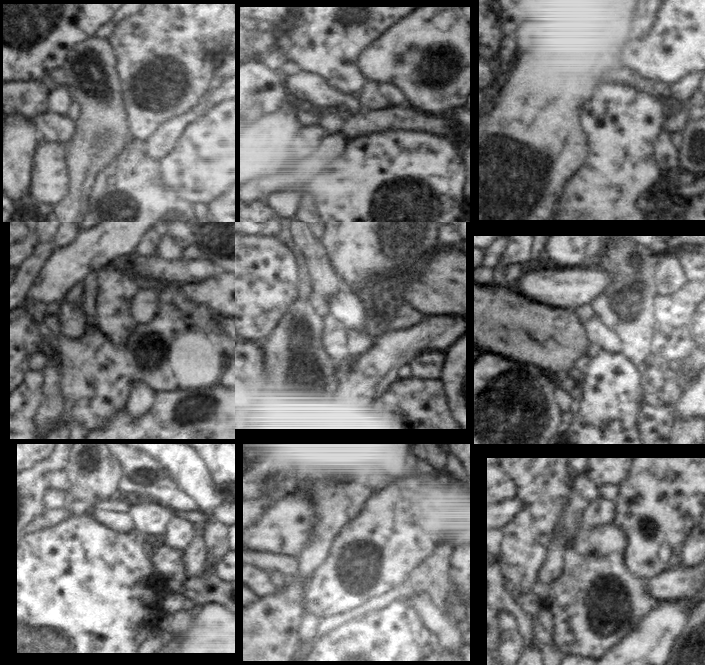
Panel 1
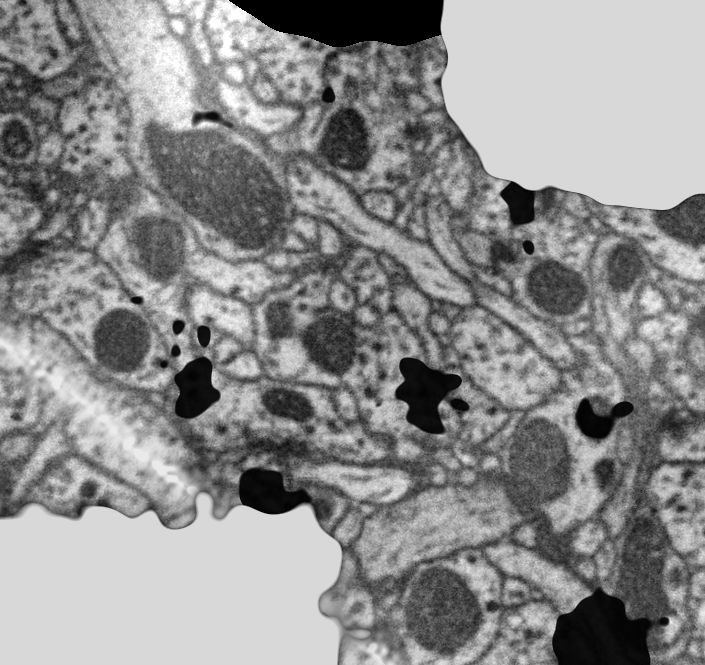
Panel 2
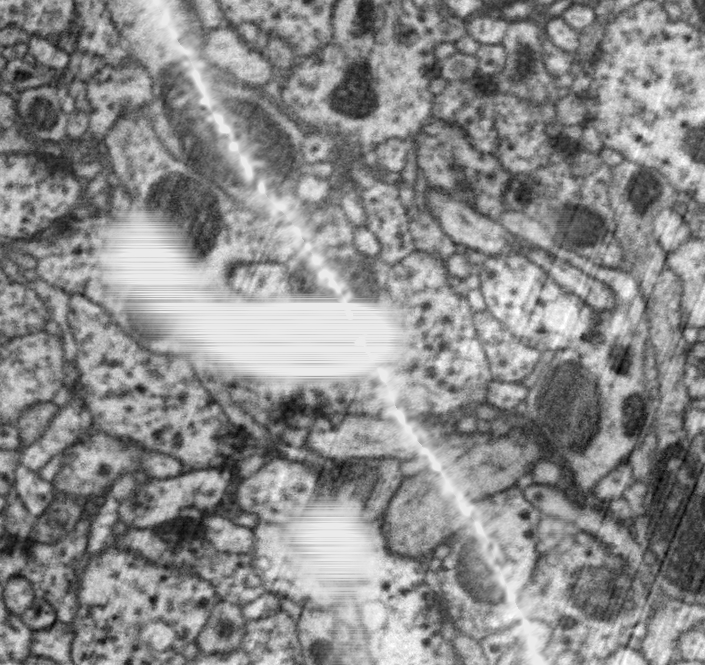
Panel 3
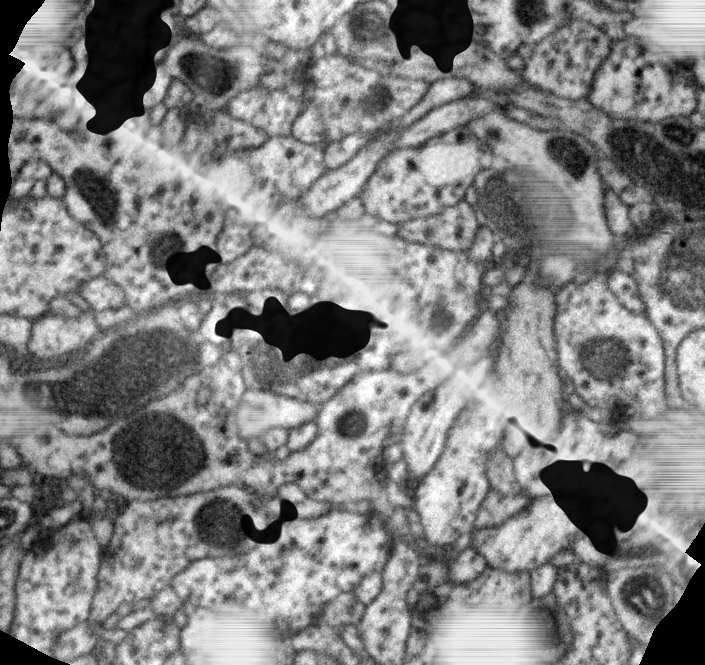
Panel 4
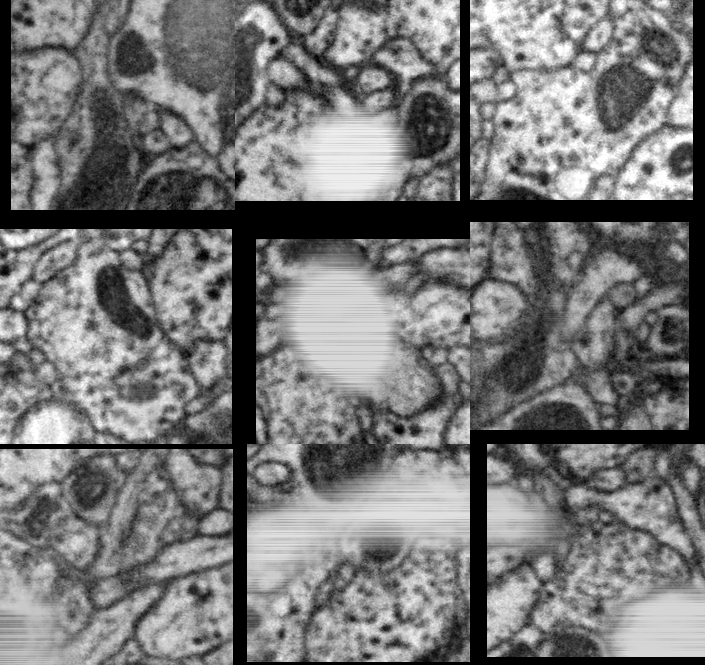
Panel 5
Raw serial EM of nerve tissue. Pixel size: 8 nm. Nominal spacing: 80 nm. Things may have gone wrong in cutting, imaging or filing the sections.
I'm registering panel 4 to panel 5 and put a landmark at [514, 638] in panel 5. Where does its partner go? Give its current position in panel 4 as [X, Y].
[553, 563]

